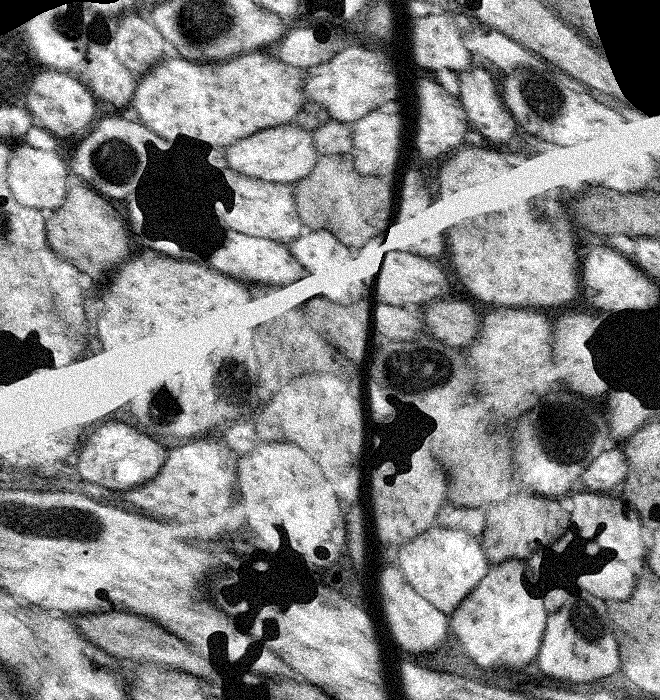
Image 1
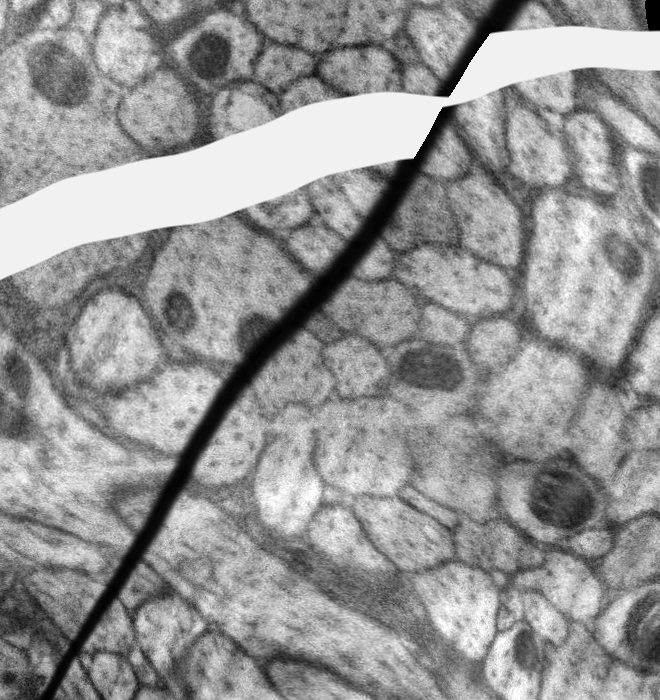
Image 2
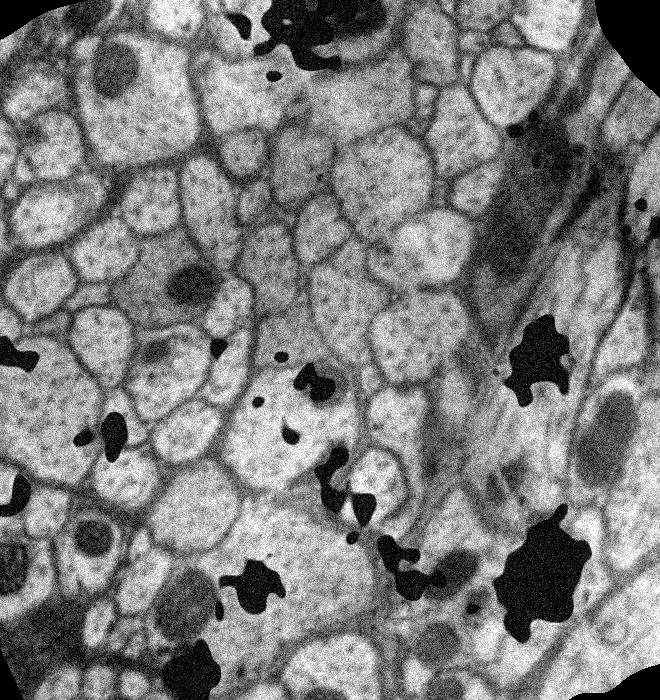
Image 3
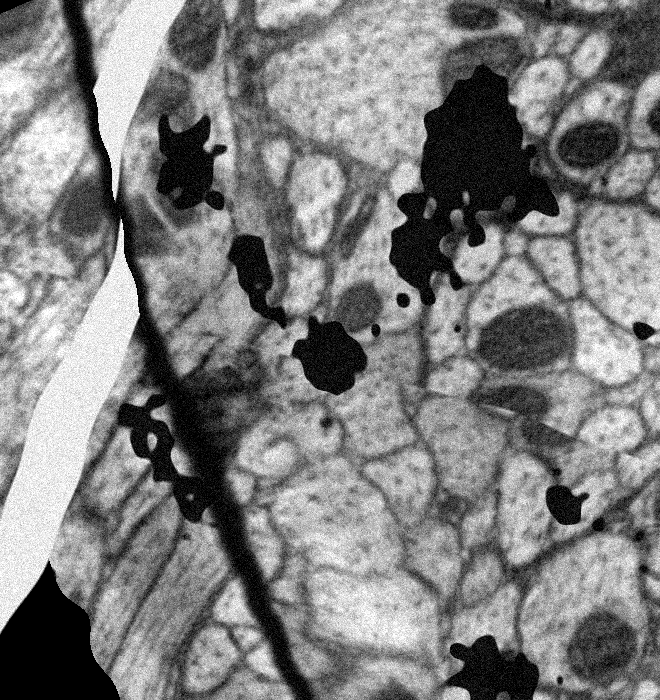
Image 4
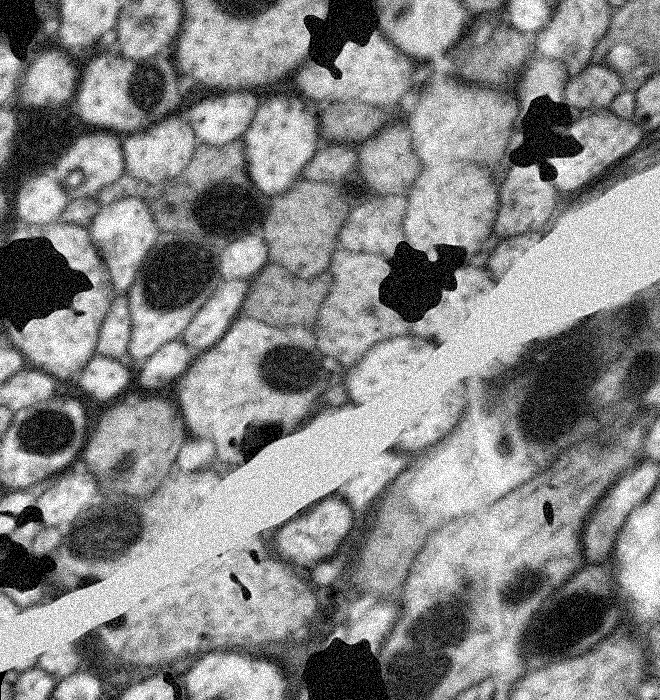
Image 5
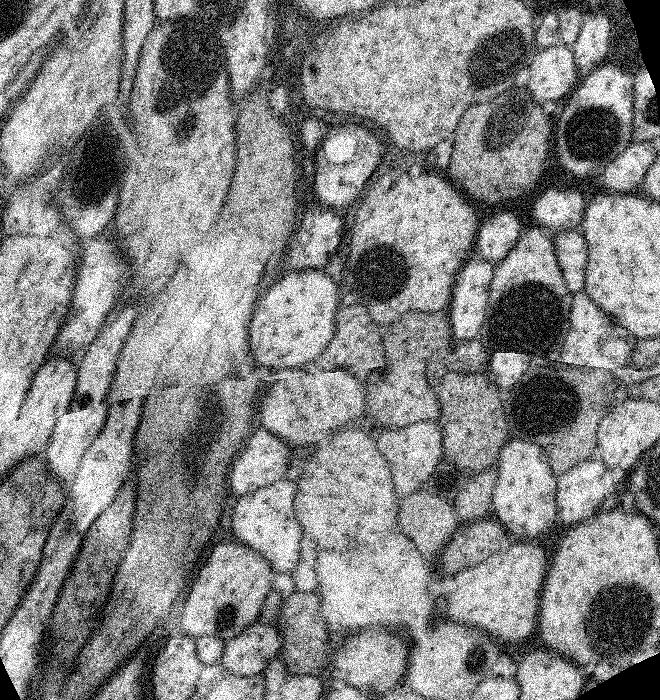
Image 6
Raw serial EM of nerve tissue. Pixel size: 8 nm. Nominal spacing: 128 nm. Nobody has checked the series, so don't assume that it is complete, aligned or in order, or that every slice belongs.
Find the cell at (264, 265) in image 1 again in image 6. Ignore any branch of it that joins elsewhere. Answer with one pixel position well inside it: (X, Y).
(464, 311)

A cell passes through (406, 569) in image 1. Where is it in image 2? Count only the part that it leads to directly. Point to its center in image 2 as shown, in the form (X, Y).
(405, 538)

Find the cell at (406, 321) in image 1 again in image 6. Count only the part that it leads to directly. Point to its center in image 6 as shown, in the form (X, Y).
(471, 501)

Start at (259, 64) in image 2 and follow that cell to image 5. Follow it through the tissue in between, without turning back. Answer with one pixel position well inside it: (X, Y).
(114, 339)

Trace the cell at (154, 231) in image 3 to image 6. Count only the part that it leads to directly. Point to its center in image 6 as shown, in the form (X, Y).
(581, 489)

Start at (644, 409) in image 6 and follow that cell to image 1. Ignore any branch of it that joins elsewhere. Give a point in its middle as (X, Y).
(388, 145)

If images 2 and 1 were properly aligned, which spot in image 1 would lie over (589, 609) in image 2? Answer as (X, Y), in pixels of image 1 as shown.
(637, 542)

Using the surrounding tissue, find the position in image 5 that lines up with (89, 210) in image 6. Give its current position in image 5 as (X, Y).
(563, 605)

